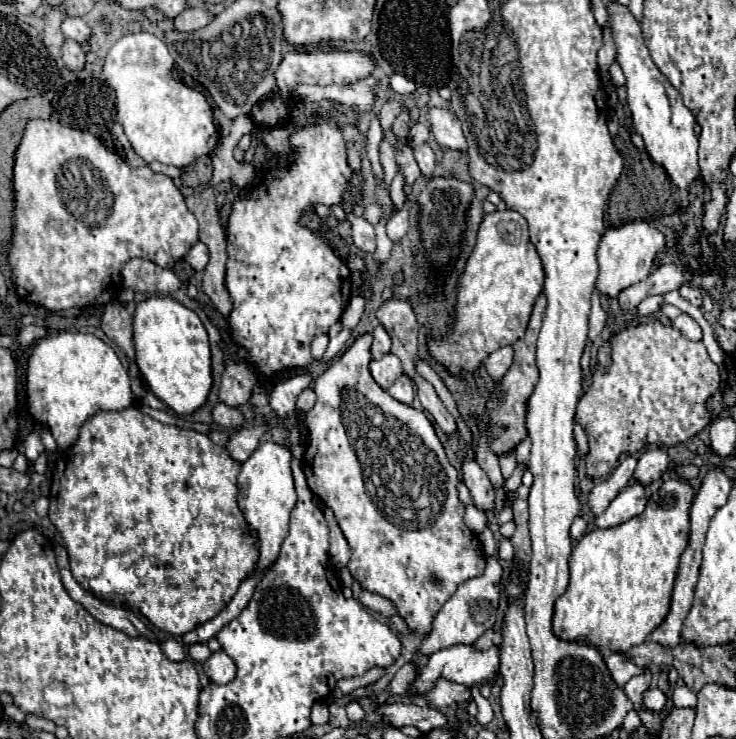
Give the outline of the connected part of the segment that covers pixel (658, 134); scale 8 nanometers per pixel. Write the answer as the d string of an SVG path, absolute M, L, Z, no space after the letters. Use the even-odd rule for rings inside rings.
M611 3L609 23L617 45L617 63L621 65L627 77L627 103L633 115L633 127L643 137L649 157L667 171L667 175L679 189L689 189L689 185L699 177L699 165L697 165L699 141L693 133L695 117L683 105L679 91L655 67L649 49L645 47L641 27L635 21L635 17L629 13L629 9L619 3Z

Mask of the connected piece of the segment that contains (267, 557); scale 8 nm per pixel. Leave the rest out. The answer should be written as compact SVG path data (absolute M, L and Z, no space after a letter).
M267 441L255 449L255 453L243 463L239 473L237 481L239 509L245 517L247 531L257 539L257 549L259 549L259 559L255 563L253 573L259 573L275 563L281 543L289 531L289 513L297 501L289 463L291 463L291 453L285 447Z

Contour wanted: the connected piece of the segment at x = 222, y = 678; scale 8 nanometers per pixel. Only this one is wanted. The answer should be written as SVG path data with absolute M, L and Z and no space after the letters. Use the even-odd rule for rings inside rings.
M217 651L213 653L205 663L203 663L203 671L207 673L207 677L213 683L229 683L235 679L237 675L237 667L233 663L233 659L225 653L225 651Z

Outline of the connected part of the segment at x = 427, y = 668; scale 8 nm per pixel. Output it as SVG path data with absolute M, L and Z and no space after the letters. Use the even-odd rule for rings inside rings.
M455 645L455 647L447 647L441 649L437 653L433 653L427 661L427 665L423 665L419 669L419 679L415 679L415 683L411 683L411 687L415 687L415 691L431 691L431 687L435 687L435 679L447 679L453 683L461 683L461 685L477 685L481 681L489 681L495 677L499 669L499 647L491 647L489 651L475 651L471 645Z

